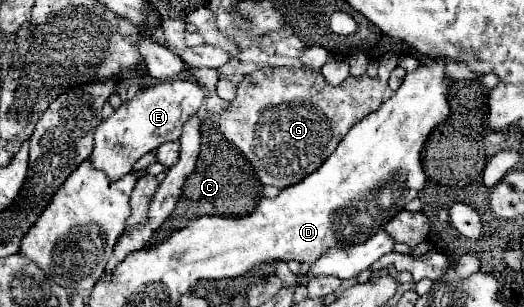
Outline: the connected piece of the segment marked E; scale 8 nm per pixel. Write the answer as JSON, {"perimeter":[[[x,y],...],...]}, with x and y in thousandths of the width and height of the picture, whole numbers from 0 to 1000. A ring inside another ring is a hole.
{"perimeter":[[[336,254],[332,267],[302,267],[260,300],[252,326],[233,339],[210,384],[183,417],[183,463],[172,528],[198,554],[206,580],[225,586],[256,547],[256,528],[298,489],[313,463],[340,456],[347,410],[370,378],[389,326],[389,287],[378,267]]]}

